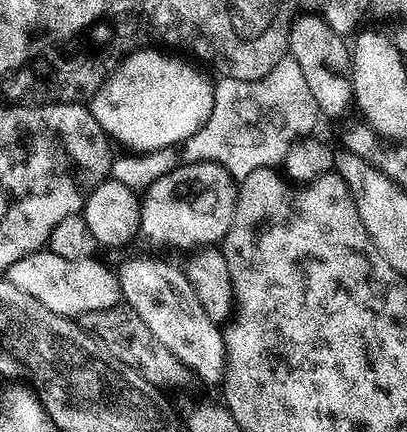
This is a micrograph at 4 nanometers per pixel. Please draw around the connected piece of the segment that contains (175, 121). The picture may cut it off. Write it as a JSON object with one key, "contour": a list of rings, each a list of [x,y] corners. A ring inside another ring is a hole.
{"contour":[[[158,47],[137,49],[123,57],[113,72],[103,80],[102,86],[93,90],[94,102],[89,102],[88,105],[92,115],[98,120],[107,137],[117,144],[119,141],[120,144],[127,145],[126,149],[135,154],[181,146],[202,126],[208,115],[212,115],[214,85],[206,82],[205,75],[200,70],[193,69],[189,60],[177,61],[169,55],[169,52]]]}

